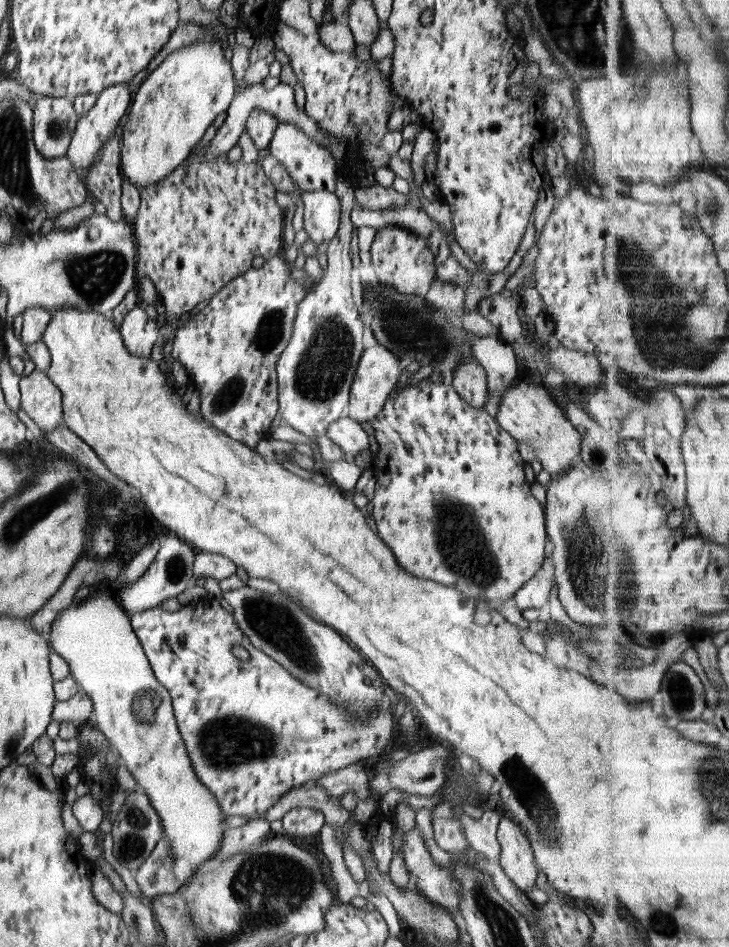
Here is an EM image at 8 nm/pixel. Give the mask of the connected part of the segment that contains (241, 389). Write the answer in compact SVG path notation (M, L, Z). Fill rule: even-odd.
M282 253L263 261L260 268L252 266L244 274L241 274L228 282L220 292L217 292L203 306L191 312L188 320L184 322L183 327L174 334L175 338L168 345L169 360L180 361L189 374L190 383L193 383L200 391L200 410L202 412L202 417L204 417L212 426L215 426L218 430L227 434L230 438L244 443L253 450L255 450L256 445L260 440L264 440L264 438L275 434L275 431L270 424L272 424L274 416L279 412L279 390L276 365L280 360L280 354L284 352L284 348L286 348L288 342L290 342L294 319L296 319L296 313L298 313L298 305L300 305L307 295L306 288L304 287L304 280L292 278L290 275L291 271L293 271L293 268L284 260Z

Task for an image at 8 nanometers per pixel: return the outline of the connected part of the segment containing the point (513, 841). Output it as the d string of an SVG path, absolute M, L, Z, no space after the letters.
M510 819L500 820L498 842L501 846L500 858L507 877L522 891L529 894L535 887L538 872L531 844L522 827Z

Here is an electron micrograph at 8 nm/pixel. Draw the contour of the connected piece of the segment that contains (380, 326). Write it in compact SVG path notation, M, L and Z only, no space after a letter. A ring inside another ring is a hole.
M363 283L364 300L362 304L369 307L372 311L372 330L378 342L387 348L392 354L398 354L398 358L403 360L403 366L406 368L411 362L419 362L421 366L434 366L435 371L441 371L442 383L450 385L452 383L452 374L456 365L464 361L473 361L475 358L471 348L471 338L478 337L471 335L466 331L460 322L446 321L447 314L445 311L438 311L438 308L429 306L425 301L425 297L416 296L415 294L398 294L397 290L393 290L394 286L386 286L379 284L374 286L374 283Z

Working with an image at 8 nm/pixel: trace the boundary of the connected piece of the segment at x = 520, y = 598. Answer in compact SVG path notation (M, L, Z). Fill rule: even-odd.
M546 565L515 592L517 607L522 611L526 608L540 609L548 601L550 590L552 590L552 578L548 576Z

